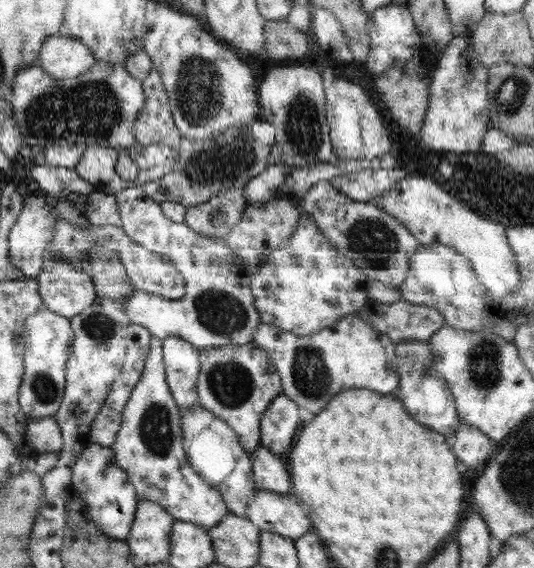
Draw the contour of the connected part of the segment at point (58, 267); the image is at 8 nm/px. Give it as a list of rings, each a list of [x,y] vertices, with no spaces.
[[[54,260],[53,263],[50,270],[41,272],[35,278],[35,281],[39,284],[39,295],[48,310],[71,319],[94,302],[97,297],[95,284],[89,271],[76,271],[76,268],[62,260]]]

